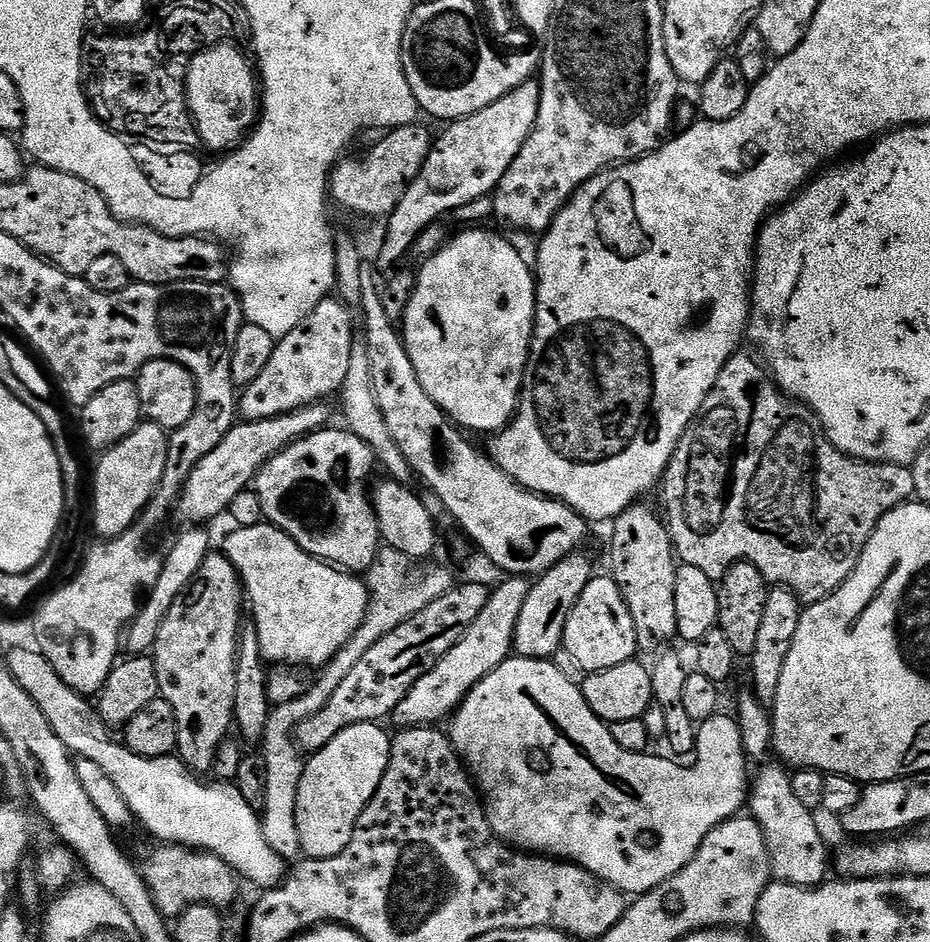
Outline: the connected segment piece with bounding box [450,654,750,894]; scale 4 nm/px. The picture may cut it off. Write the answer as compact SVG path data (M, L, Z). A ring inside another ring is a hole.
M509 656L498 670L486 674L474 690L460 704L460 709L451 717L450 735L452 745L460 753L465 765L470 769L479 791L482 793L484 807L488 809L488 821L494 830L496 837L505 844L529 854L543 854L549 858L559 858L565 862L580 865L587 868L598 878L610 882L615 888L619 888L625 894L639 894L649 892L657 888L662 882L674 878L694 854L698 854L698 846L710 834L710 830L718 827L723 820L730 820L741 811L740 808L749 803L750 800L750 772L748 776L749 757L744 750L744 739L739 727L731 715L717 714L704 721L698 728L698 751L695 753L693 768L683 768L683 763L675 759L663 760L660 756L645 754L642 752L631 752L622 750L618 742L614 742L612 729L604 721L590 710L590 706L584 697L583 687L577 681L566 678L564 671L551 659L532 660L528 656Z

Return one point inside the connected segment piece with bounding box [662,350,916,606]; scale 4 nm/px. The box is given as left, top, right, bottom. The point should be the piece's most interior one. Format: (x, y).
(755, 479)

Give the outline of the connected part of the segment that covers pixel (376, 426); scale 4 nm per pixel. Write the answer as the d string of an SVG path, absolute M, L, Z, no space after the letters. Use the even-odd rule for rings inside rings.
M357 340L352 344L351 360L349 373L346 374L346 382L343 383L340 392L340 404L347 420L349 431L366 441L371 446L372 451L376 453L377 463L386 468L386 474L400 484L411 485L414 480L414 470L398 444L394 442L393 435L390 434L389 427L386 426L386 420L381 414L381 408L377 404L376 391L373 389L372 366L369 362L367 345L363 341Z

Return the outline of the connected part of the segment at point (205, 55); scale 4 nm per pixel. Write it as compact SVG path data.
M230 42L212 45L198 53L188 68L186 86L189 111L201 143L207 149L235 147L245 139L260 114L260 90L255 67L237 48Z

